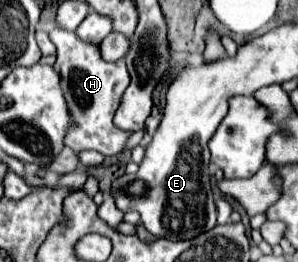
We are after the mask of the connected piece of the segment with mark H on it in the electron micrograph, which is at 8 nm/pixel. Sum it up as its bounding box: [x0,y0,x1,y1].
[49,27,131,157]

